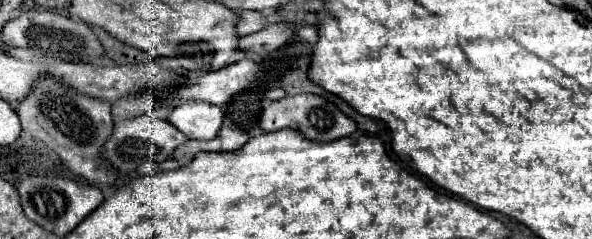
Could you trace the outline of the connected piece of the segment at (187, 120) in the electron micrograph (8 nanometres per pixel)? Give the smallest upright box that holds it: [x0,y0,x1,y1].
[166,102,224,140]

